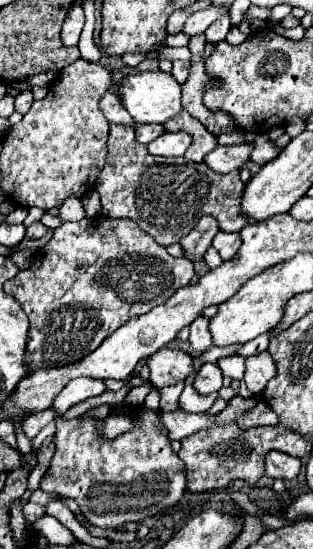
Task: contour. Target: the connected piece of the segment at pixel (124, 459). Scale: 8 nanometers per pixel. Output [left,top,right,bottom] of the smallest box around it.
[40,406,186,528]

